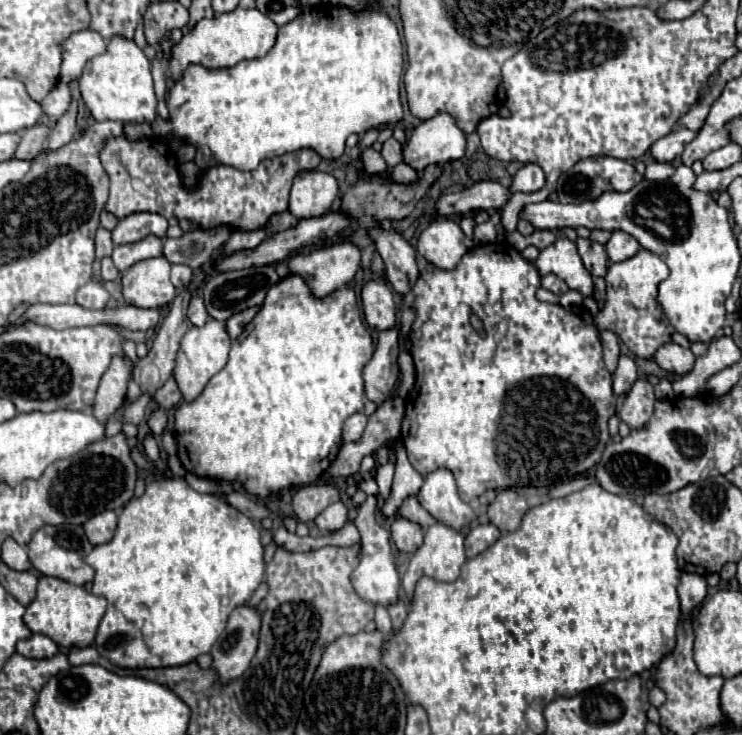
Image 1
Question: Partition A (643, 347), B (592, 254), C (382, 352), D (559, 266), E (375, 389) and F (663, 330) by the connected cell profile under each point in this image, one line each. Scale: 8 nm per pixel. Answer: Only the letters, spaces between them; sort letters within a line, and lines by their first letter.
A F
B
C E
D

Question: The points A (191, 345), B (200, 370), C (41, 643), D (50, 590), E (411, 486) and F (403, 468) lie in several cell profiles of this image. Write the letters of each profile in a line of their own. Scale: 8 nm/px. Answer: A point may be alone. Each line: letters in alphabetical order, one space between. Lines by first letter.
A B
C
D
E F

